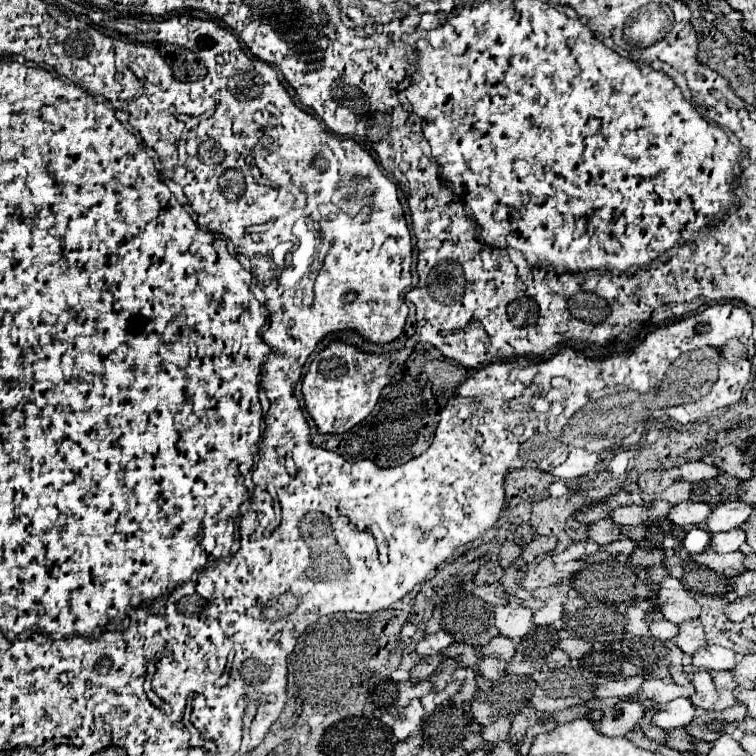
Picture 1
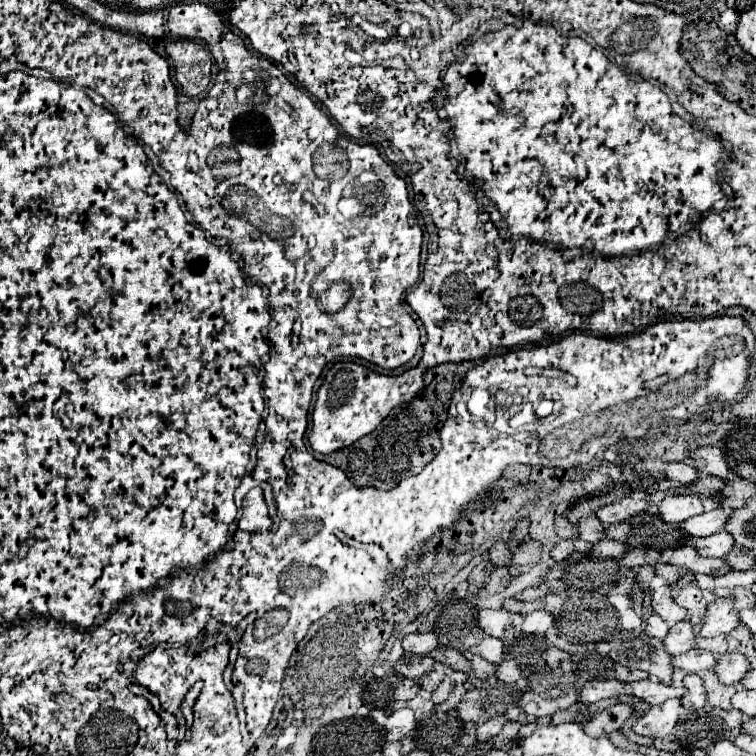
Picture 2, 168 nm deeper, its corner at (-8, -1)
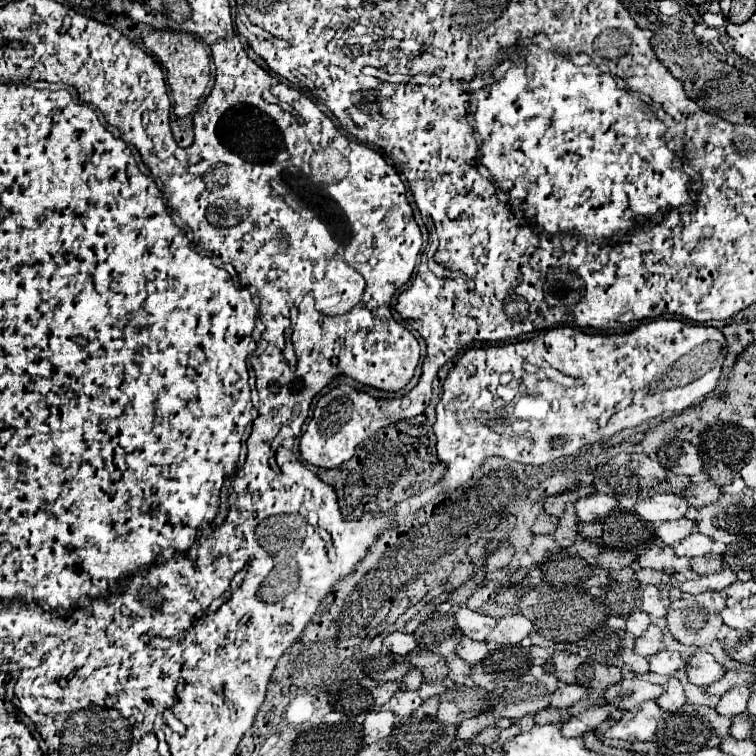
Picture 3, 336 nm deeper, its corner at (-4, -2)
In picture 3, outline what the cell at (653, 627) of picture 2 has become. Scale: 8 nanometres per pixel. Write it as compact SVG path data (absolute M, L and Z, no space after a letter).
M642 611L628 614L626 618L610 618L608 620L608 626L612 626L612 628L622 628L624 630L624 626L626 626L626 630L634 636L634 642L650 624L650 617Z

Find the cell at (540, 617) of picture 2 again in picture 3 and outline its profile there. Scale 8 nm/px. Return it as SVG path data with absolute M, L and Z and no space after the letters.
M514 614L514 616L504 616L498 620L496 630L492 630L492 640L494 642L508 642L508 644L518 644L524 638L530 636L530 632L534 630L534 622L524 618L522 614Z

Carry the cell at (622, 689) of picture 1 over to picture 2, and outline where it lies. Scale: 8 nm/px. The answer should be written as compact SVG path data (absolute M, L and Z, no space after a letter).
M590 681L580 689L580 703L594 703L620 693L626 693L626 685L620 681Z

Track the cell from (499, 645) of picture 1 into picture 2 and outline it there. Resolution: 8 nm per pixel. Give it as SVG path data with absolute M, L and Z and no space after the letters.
M484 637L476 647L470 649L474 655L480 655L482 659L490 661L490 663L502 663L504 661L504 643L500 639L492 639L492 637Z

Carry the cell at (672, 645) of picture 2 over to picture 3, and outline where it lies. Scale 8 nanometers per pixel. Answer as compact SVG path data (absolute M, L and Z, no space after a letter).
M650 626L640 638L636 638L634 650L642 656L654 656L664 648L664 632L658 626Z

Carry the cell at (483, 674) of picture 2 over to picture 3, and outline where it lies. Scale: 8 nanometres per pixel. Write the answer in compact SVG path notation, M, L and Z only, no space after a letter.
M454 658L454 660L448 662L448 670L450 670L448 678L452 678L452 680L458 682L458 684L466 684L466 682L470 680L470 670L472 670L472 666L466 664L462 658Z

